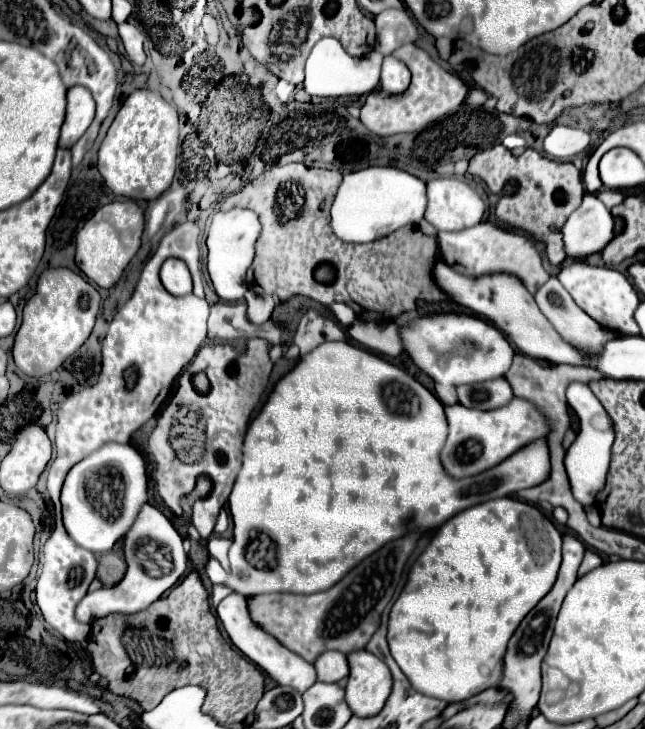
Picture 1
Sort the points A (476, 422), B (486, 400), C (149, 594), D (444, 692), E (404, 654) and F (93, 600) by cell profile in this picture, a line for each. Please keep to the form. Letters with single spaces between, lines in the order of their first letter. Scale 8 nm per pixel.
A
B
C F
D E

